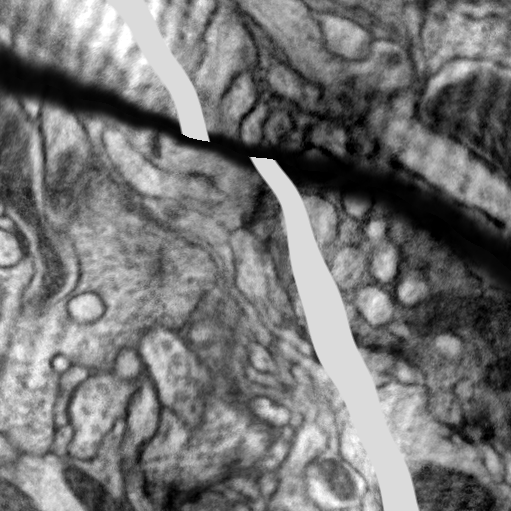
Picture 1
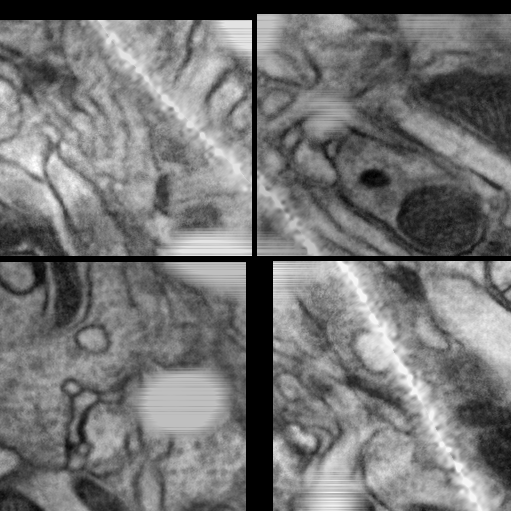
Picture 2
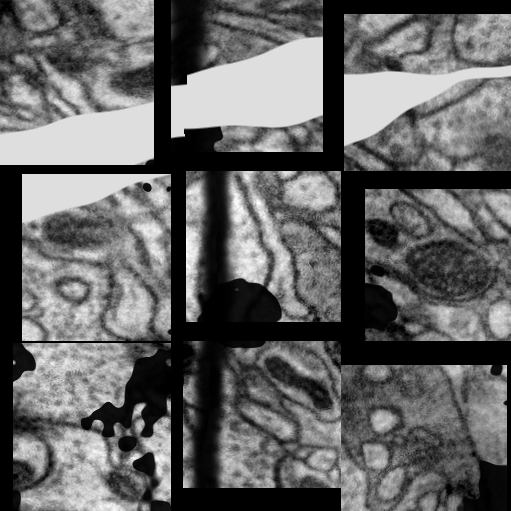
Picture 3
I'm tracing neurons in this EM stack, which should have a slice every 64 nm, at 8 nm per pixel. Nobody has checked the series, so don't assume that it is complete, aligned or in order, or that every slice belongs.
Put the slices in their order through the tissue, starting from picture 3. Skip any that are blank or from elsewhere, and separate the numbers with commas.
3, 2, 1

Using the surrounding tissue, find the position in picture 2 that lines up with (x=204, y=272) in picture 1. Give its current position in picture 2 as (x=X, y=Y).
(x=199, y=316)

